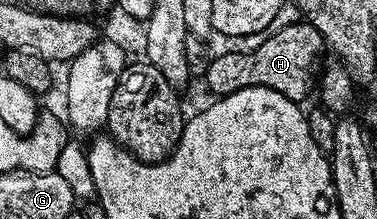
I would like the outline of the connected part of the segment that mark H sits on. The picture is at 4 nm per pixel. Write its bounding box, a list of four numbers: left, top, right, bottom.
[204,19,324,103]

